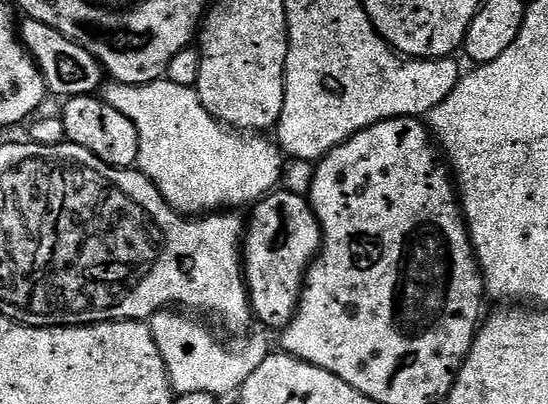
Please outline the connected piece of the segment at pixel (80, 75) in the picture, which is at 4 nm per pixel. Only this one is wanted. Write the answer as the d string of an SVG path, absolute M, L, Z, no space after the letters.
M30 18L24 19L18 25L17 31L19 39L35 60L35 65L41 70L48 93L52 97L89 96L98 93L104 87L103 66L85 46L81 46L77 41L70 40L65 34L53 30L53 26L45 26L45 22L37 22Z

